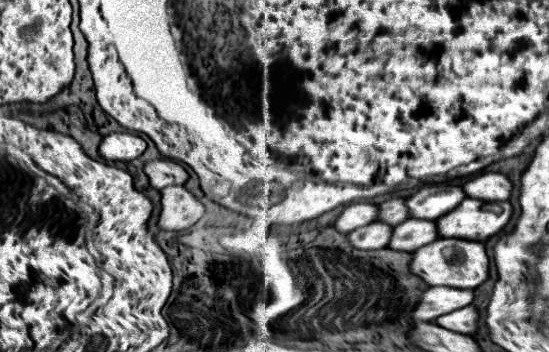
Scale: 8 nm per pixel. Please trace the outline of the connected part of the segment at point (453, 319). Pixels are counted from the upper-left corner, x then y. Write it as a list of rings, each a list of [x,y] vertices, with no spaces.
[[[466,305],[462,309],[456,309],[452,313],[446,313],[446,315],[438,317],[434,321],[444,329],[474,335],[476,329],[478,329],[478,309],[474,305]]]

